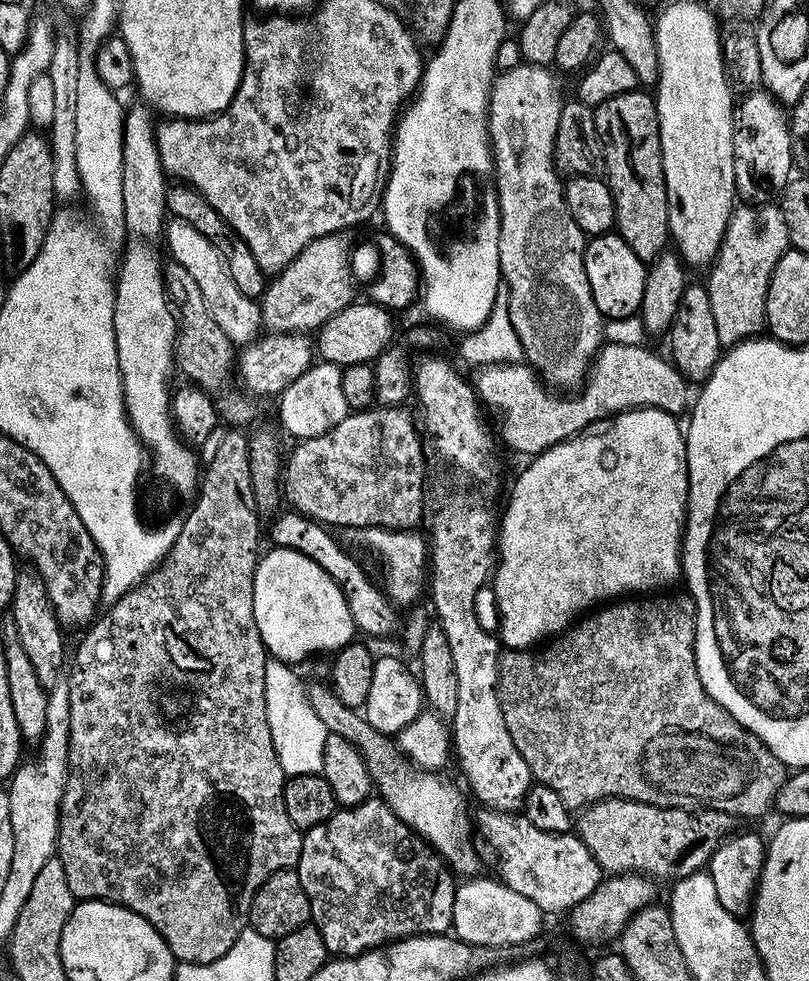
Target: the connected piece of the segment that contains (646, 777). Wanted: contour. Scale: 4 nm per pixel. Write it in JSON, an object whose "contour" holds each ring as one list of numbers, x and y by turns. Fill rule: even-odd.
{"contour":[[684,590,672,592,669,596,660,595,664,594,648,594,643,598,620,598,615,602,605,603,581,615,575,623,565,628,555,638,549,639,539,649,541,652,537,656,532,650,505,651,500,658,499,689,510,738,514,738,522,758,526,758,526,766,530,766,533,781,550,786,550,790,554,790,554,794,558,794,558,798,562,798,562,802,566,802,566,806,573,810,583,810,600,800,614,799,633,800,643,804,653,804,659,808,722,810,737,818,760,816,767,808,771,809,775,805,778,790,786,779,786,765,759,738,747,732,738,722,734,722,734,718,730,718,730,714,722,710,722,706,718,706,718,702,714,702,710,694,706,694,706,686,702,686,702,678,698,678,698,666,696,665,696,603,694,598],[535,672,537,678,540,679,540,704,535,704,535,686,524,681,527,676,532,676]]}

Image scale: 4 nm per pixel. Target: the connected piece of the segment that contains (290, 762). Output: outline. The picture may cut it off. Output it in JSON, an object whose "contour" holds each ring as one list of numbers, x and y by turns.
{"contour":[[269,658,266,662,266,714,278,762,288,776,322,773,322,750,330,733,322,726,322,718,310,706,305,681,296,677,297,669,282,660]]}

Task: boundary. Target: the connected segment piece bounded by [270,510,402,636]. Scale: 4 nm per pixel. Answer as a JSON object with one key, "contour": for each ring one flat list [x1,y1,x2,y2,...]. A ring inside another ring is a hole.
{"contour":[[284,510,271,521,272,544,278,548,289,548,308,556,342,590,342,598,346,598,346,606,350,610,353,629,357,633,365,632,368,636,392,636,401,631,402,616,397,605,390,599,387,591,380,588,368,577,368,572,331,536,329,529,318,520,311,520,309,516,295,510]]}

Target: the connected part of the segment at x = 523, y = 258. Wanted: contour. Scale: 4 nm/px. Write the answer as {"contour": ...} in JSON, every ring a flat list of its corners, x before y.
{"contour":[[521,62,514,70,499,73,490,84,488,139,492,141,494,183,500,207,498,258,502,282,509,288,510,322,518,342,522,342,524,360,535,368,545,385,556,390,576,390,583,385,592,361,605,343,606,320,600,315,598,302,594,302,590,278,586,276,586,237,578,222,570,218,564,197,565,181,554,159,562,99,559,82,548,72,551,71,547,67]]}

